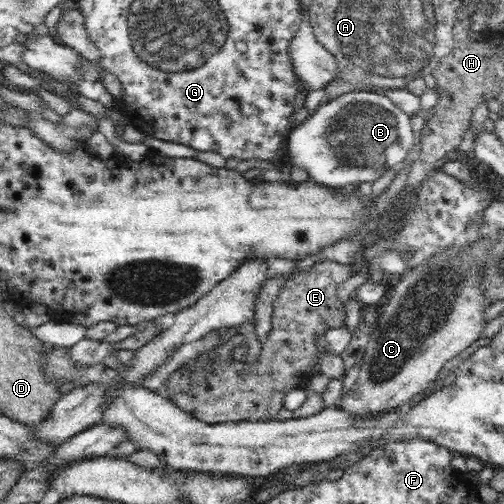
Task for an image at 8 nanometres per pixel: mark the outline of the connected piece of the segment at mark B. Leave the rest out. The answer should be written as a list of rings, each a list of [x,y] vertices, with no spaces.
[[[344,92],[330,99],[315,98],[316,110],[311,109],[304,122],[290,129],[288,162],[291,168],[305,172],[311,181],[332,191],[356,190],[371,186],[390,168],[401,165],[409,154],[415,139],[411,116],[384,95],[372,92]]]

